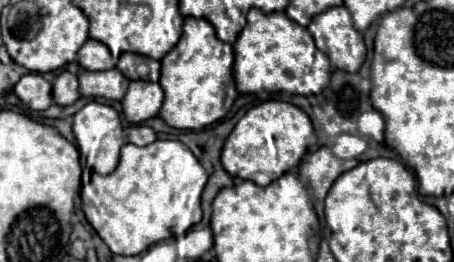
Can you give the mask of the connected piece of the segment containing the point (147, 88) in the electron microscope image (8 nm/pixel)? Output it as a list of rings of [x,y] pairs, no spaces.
[[[131,81],[127,95],[123,97],[123,115],[129,123],[143,123],[151,117],[159,115],[159,107],[163,105],[163,89],[159,87],[159,83],[151,83],[151,81]]]

